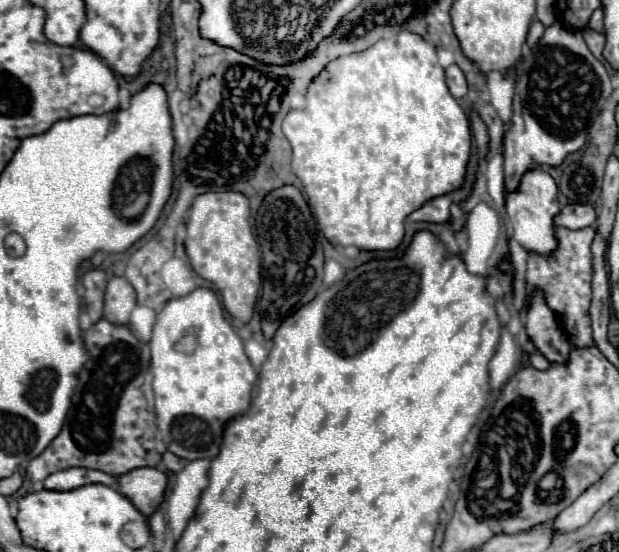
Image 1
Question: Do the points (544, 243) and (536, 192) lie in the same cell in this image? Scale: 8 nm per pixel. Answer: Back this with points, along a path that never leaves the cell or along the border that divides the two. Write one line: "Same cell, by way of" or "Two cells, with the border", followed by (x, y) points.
Same cell, by way of (540, 211)

